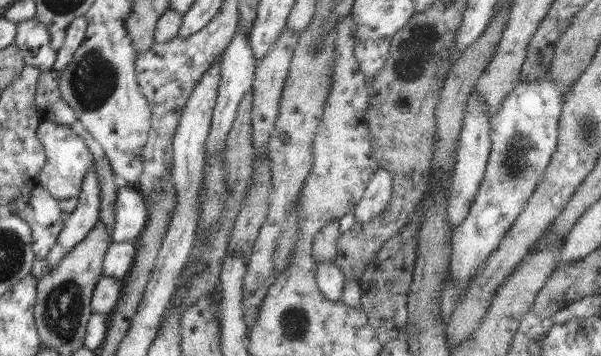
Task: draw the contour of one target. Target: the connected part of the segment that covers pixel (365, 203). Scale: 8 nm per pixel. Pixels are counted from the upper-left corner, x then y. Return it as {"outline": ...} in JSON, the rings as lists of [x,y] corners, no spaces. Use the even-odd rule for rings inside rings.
{"outline":[[[378,169],[369,180],[363,197],[355,206],[355,219],[358,223],[370,222],[380,214],[383,214],[390,202],[393,192],[393,180],[390,173],[384,169]]]}

